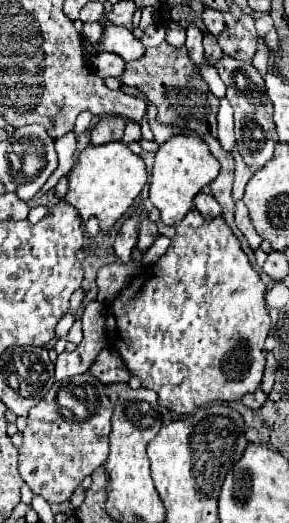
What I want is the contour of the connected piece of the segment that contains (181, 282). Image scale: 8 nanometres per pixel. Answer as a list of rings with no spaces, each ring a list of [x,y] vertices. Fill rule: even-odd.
[[[190,210],[176,228],[168,252],[154,268],[132,279],[132,284],[108,306],[108,342],[122,354],[130,374],[138,376],[144,388],[160,396],[160,406],[176,414],[190,414],[194,408],[214,400],[240,400],[262,382],[266,364],[264,340],[270,330],[264,294],[264,282],[248,262],[248,256],[226,222],[222,218],[206,220],[198,210]]]

